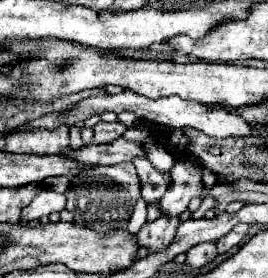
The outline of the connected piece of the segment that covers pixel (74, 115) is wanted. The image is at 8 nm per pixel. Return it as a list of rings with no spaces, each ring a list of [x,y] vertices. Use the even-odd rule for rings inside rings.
[[[123,90],[121,94],[107,94],[107,92],[105,92],[105,94],[89,96],[89,98],[81,100],[81,102],[77,102],[77,104],[69,106],[69,108],[63,110],[63,112],[49,112],[49,114],[41,116],[41,118],[35,118],[35,120],[31,120],[31,122],[19,126],[17,130],[35,130],[35,128],[55,130],[55,128],[61,126],[61,124],[65,124],[65,126],[73,126],[73,124],[77,124],[77,122],[87,120],[87,118],[93,116],[93,114],[103,114],[103,112],[107,112],[107,110],[117,112],[117,114],[123,112],[123,110],[129,110],[129,112],[133,112],[135,116],[139,116],[141,120],[145,120],[145,122],[149,120],[149,122],[165,124],[165,126],[173,126],[173,128],[191,126],[191,128],[201,130],[201,132],[205,132],[207,136],[213,136],[213,138],[247,136],[247,134],[251,134],[251,132],[249,132],[249,124],[247,124],[241,116],[231,114],[231,112],[227,112],[225,108],[215,108],[215,110],[211,110],[211,108],[207,108],[207,106],[195,102],[195,100],[183,100],[183,98],[179,98],[179,96],[159,98],[159,100],[147,100],[145,96],[139,96],[139,94],[131,92],[131,90]]]

